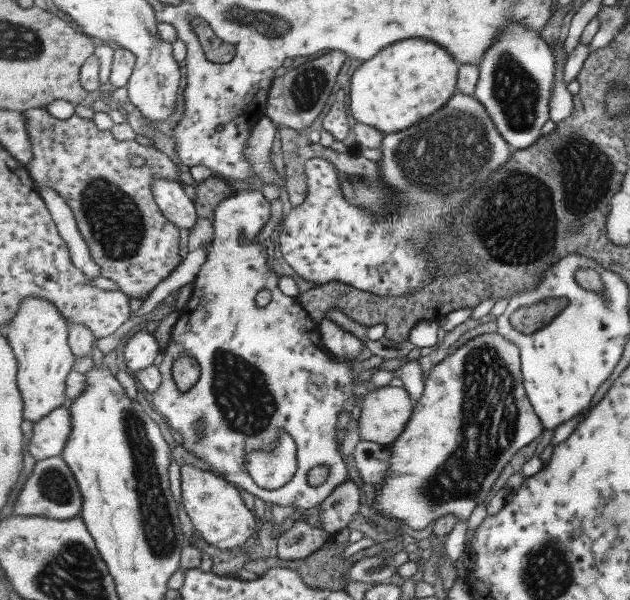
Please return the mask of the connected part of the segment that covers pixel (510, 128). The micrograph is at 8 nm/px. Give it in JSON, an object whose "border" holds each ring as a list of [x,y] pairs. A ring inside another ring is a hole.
{"border":[[[511,20],[501,38],[484,55],[480,64],[476,99],[488,108],[496,129],[514,150],[527,149],[543,137],[543,128],[550,122],[550,98],[556,78],[556,58],[540,36],[523,22]]]}

